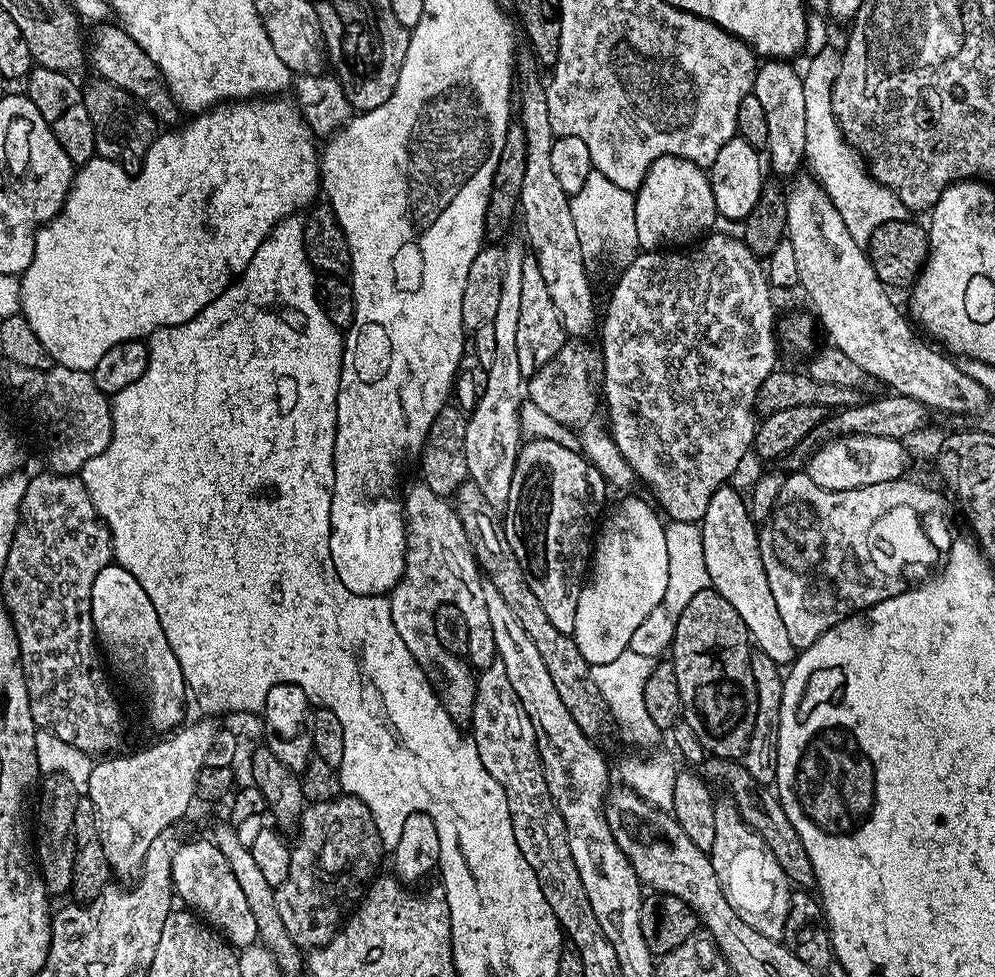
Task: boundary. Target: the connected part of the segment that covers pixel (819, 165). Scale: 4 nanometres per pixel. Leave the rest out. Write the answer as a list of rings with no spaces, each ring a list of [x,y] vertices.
[[[824,46],[815,52],[806,70],[803,71],[806,113],[804,160],[815,181],[823,187],[836,206],[854,242],[864,248],[872,240],[873,232],[878,226],[890,221],[905,220],[909,217],[910,210],[893,191],[873,180],[863,157],[841,134],[841,128],[834,118],[832,100],[834,78],[840,69],[840,58],[841,53],[838,48]]]

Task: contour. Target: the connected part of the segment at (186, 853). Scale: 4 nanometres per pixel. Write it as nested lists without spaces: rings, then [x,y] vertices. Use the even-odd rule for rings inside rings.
[[[211,839],[192,840],[171,853],[172,886],[181,905],[187,906],[199,916],[209,928],[223,936],[233,949],[239,950],[257,943],[258,927],[253,911],[238,886],[234,873],[222,852]]]

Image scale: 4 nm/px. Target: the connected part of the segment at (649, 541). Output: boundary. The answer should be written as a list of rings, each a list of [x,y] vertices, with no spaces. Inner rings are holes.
[[[628,496],[612,513],[609,511],[606,522],[599,525],[590,571],[580,590],[576,616],[570,622],[571,635],[582,658],[590,665],[615,665],[616,659],[629,651],[628,643],[634,630],[655,607],[664,603],[668,585],[666,524],[661,513],[649,504],[636,496]]]

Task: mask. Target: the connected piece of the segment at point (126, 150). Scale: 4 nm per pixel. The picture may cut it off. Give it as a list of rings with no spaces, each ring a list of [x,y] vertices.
[[[102,78],[93,81],[89,88],[87,86],[83,89],[83,94],[87,113],[93,122],[95,155],[125,170],[139,169],[144,155],[148,153],[158,135],[156,117],[126,90]]]

